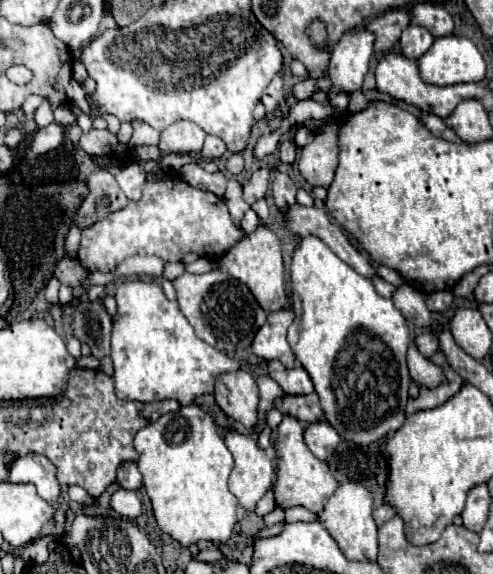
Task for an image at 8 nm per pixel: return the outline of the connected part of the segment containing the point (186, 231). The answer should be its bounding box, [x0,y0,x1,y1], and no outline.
[78,174,244,272]

